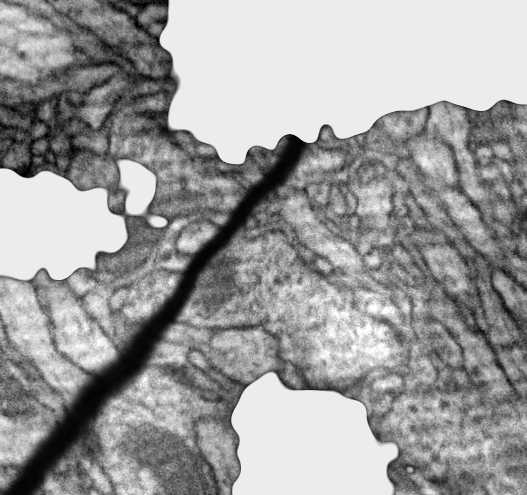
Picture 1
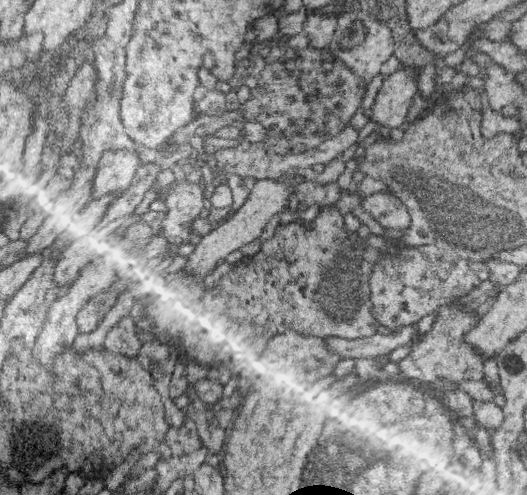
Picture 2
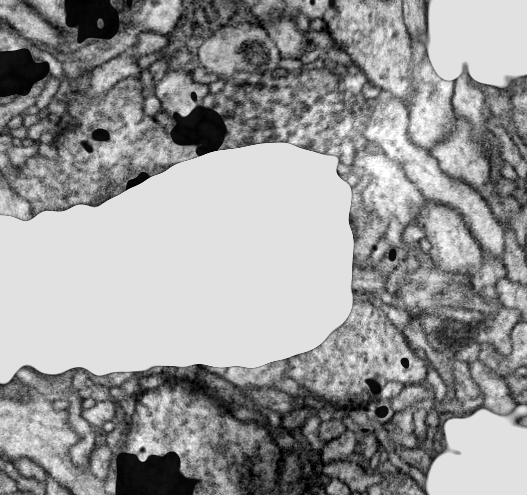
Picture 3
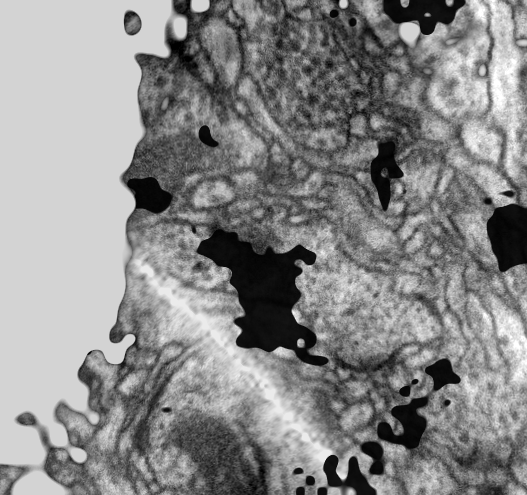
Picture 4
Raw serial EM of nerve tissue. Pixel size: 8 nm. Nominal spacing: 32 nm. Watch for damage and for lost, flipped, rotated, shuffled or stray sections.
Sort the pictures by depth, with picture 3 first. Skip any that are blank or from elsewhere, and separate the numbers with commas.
3, 4, 1, 2

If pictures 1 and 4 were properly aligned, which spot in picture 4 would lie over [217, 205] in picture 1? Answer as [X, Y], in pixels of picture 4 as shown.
[232, 158]

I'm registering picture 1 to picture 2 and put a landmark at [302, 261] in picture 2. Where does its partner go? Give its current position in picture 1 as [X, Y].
[254, 261]

